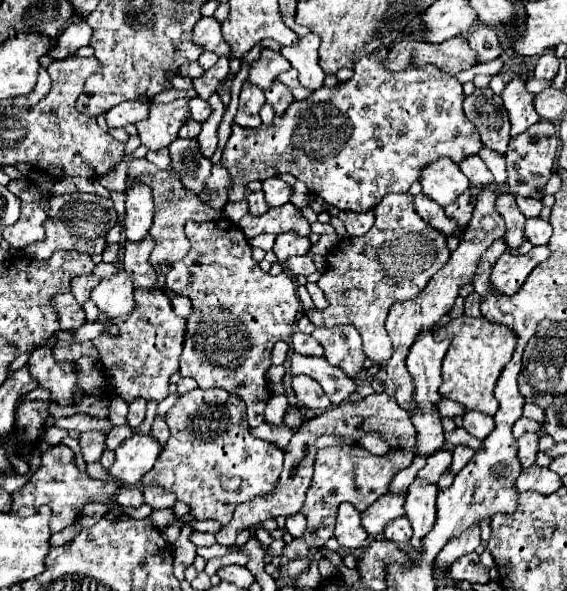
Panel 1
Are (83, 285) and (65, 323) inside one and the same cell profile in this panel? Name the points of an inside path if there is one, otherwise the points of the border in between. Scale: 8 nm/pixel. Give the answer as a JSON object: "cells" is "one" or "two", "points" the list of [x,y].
{"cells":"two","points":[[71,292],[75,296],[75,299],[83,306]]}

